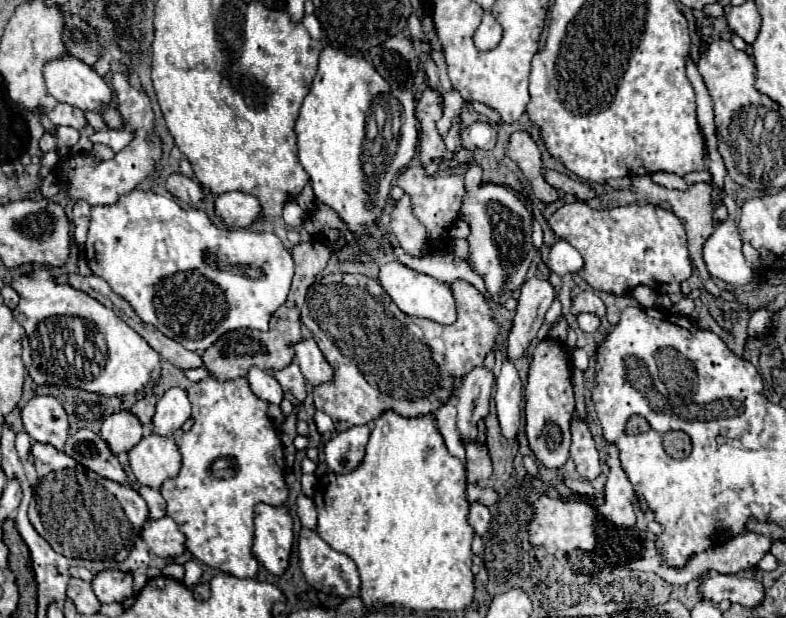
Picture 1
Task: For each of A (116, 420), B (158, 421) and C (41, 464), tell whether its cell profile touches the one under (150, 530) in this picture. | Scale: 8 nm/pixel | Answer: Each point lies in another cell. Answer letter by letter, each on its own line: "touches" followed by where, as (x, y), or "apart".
A: apart
B: apart
C: touches (141, 528)

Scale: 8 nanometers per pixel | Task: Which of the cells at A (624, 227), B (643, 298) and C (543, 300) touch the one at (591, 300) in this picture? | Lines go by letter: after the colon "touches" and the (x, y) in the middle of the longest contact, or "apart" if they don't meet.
A: touches (594, 290)
B: apart
C: apart

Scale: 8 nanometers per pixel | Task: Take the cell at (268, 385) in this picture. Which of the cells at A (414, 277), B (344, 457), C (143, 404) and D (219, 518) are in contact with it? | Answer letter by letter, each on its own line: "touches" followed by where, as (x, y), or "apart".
A: apart
B: apart
C: apart
D: touches (253, 392)

